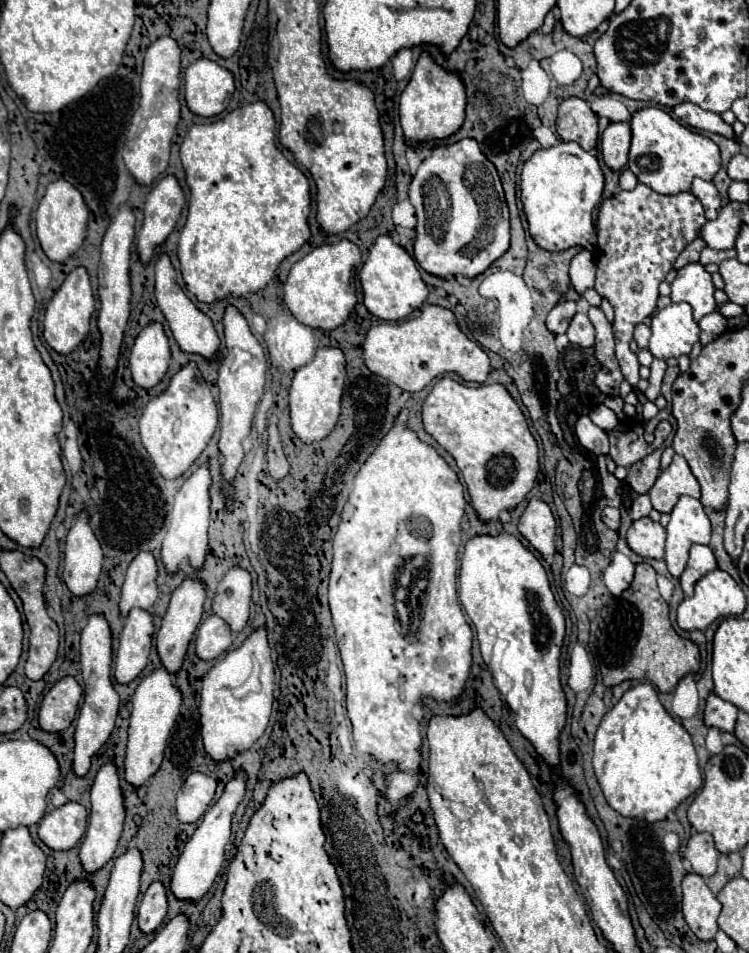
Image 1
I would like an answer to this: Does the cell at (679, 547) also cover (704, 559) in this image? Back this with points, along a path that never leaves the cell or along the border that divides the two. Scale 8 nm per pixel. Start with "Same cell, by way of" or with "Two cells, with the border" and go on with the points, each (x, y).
Two cells, with the border (678, 580), (681, 578), (681, 575), (685, 572), (685, 567), (687, 566), (689, 551), (691, 550), (691, 547), (696, 544), (709, 546)

